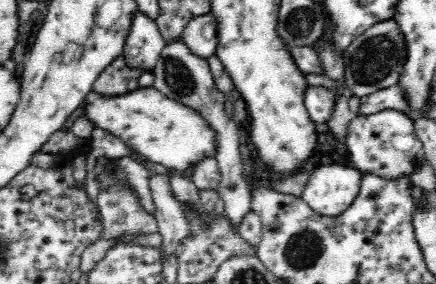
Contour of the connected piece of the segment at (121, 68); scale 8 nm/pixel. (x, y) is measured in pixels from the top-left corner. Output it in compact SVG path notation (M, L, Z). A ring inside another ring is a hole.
M120 53L96 78L93 89L106 96L134 91L139 87L138 79L143 73L145 73L144 66L128 66L124 53Z

